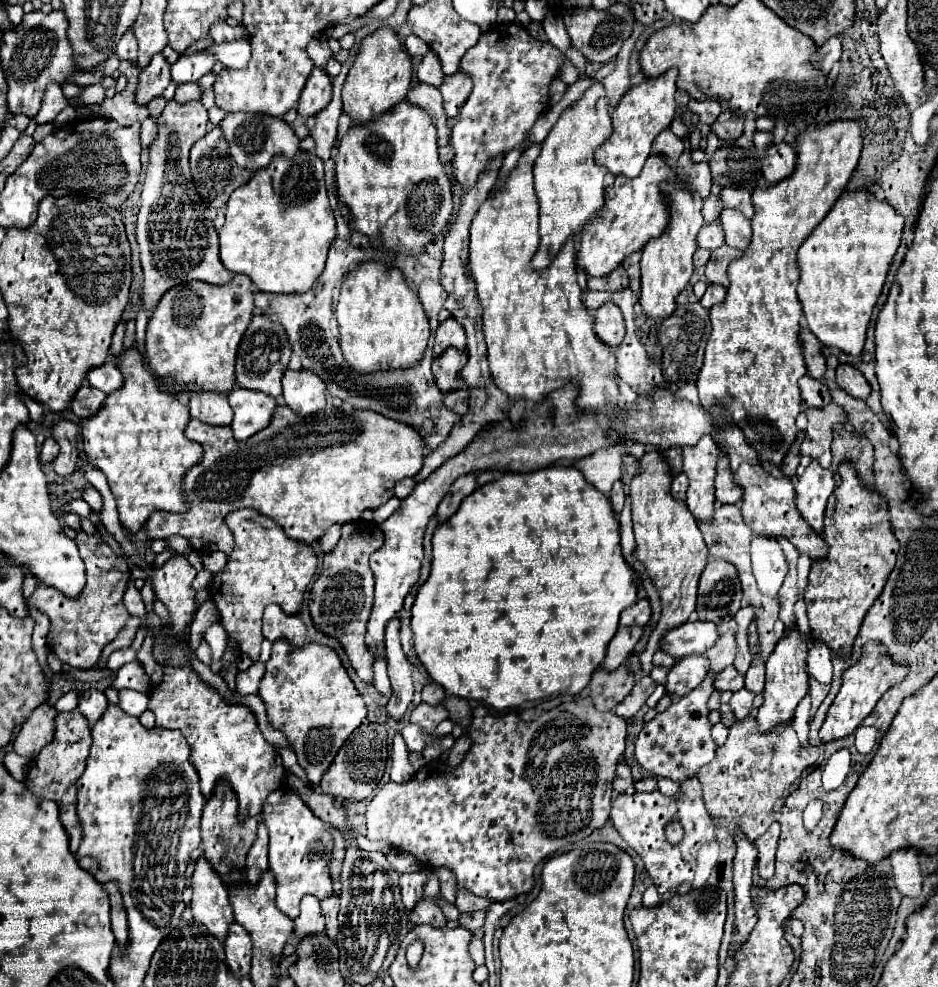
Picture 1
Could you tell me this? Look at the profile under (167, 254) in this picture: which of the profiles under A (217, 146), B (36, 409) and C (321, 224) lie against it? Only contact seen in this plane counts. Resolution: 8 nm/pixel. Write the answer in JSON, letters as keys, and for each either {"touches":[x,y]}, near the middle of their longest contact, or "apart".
{"A":{"touches":[192,176]},"B":"apart","C":{"touches":[219,255]}}

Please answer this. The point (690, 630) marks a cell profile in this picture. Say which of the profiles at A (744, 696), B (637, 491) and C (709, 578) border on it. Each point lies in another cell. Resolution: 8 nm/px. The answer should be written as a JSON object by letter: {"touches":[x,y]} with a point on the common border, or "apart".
{"A":"apart","B":{"touches":[669,629]},"C":{"touches":[707,620]}}

